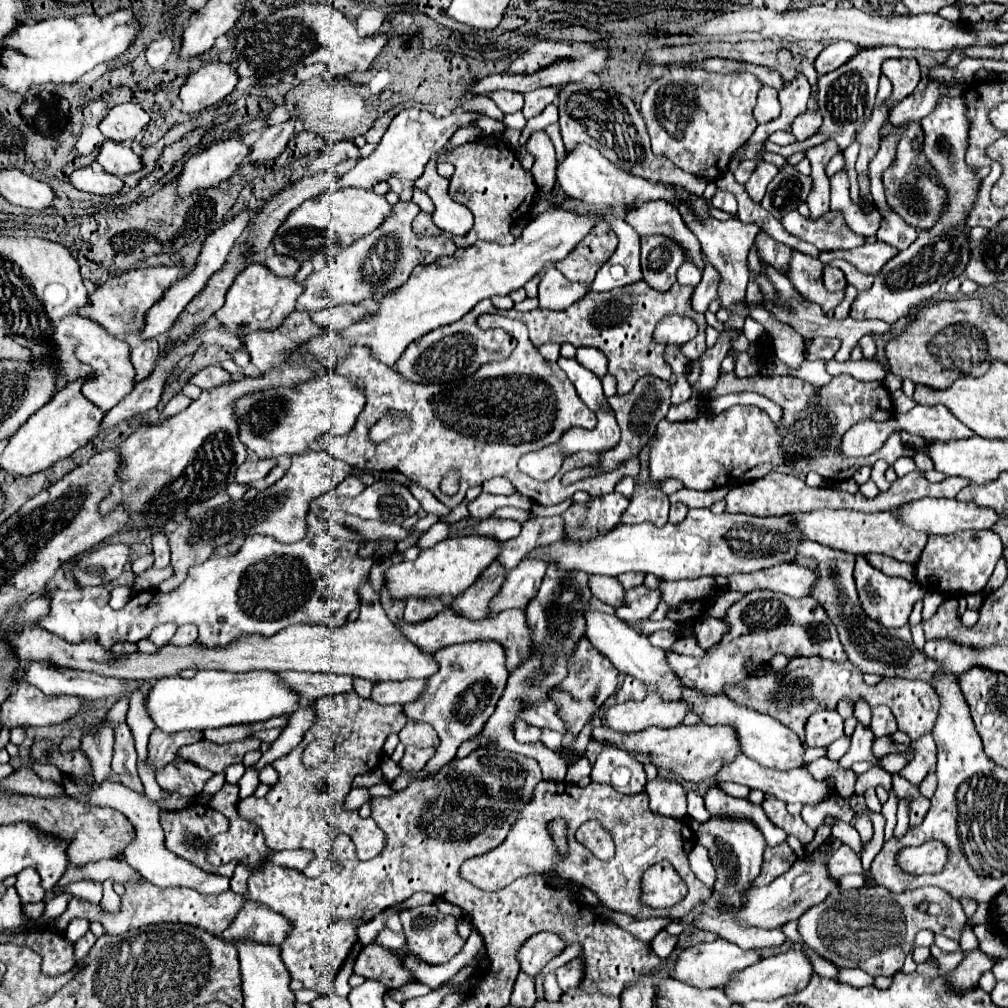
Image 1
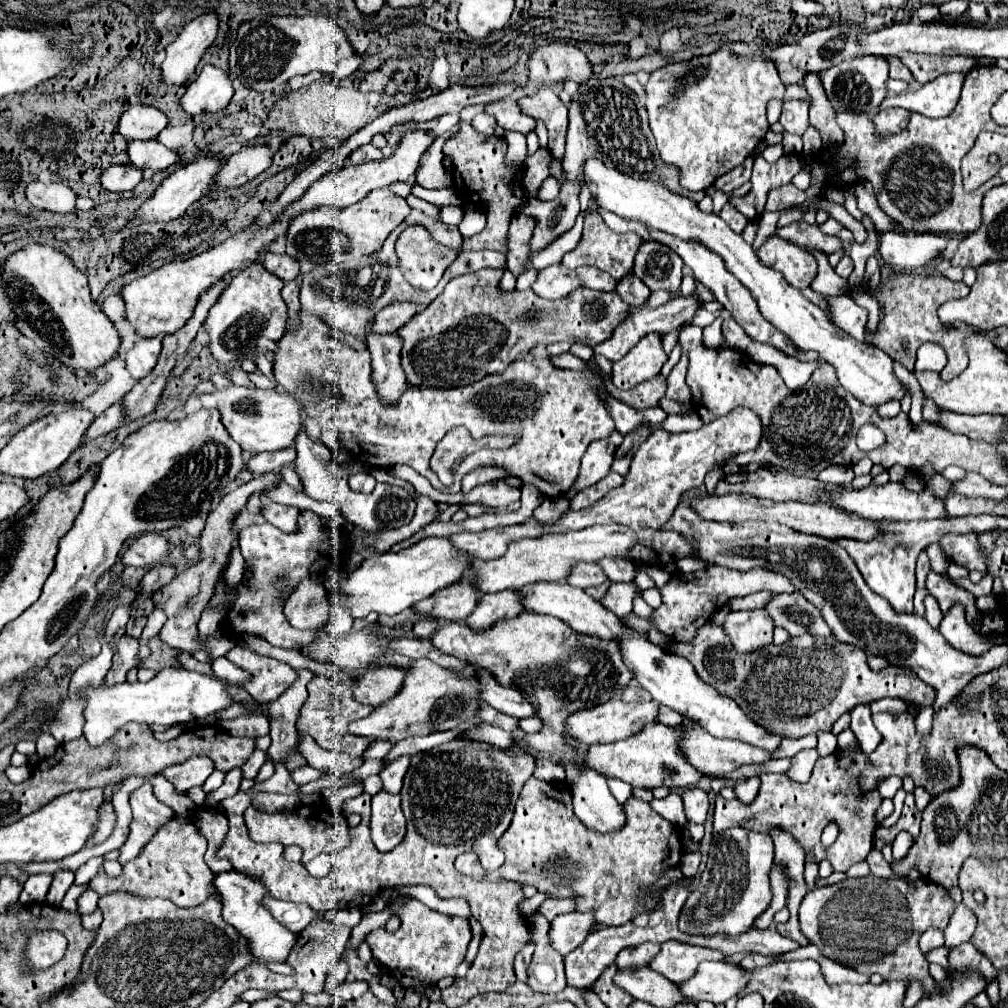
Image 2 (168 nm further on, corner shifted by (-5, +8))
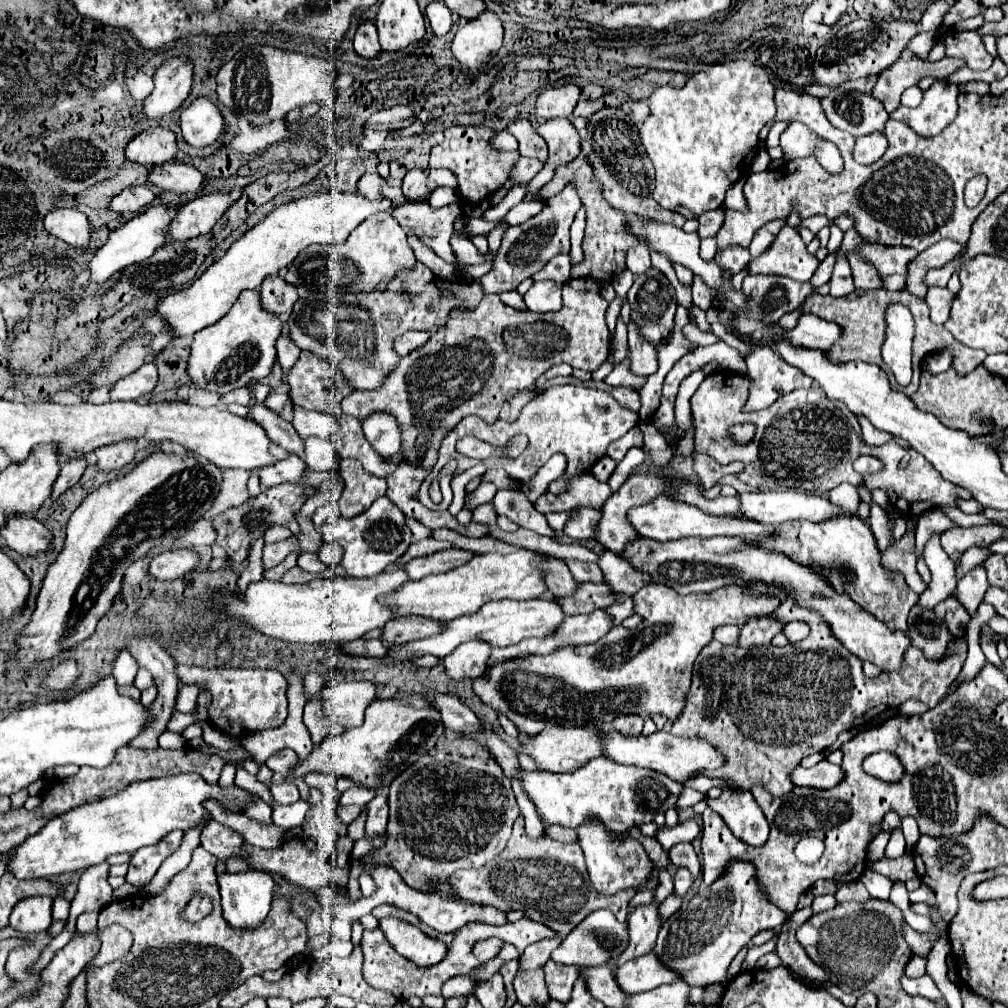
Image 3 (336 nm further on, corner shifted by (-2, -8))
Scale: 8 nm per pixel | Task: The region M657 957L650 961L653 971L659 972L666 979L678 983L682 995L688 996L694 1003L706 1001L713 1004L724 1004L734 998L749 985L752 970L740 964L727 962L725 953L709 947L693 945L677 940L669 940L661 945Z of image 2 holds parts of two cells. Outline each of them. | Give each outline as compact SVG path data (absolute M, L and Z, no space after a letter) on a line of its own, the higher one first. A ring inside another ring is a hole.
M669 940L660 948L657 957L650 961L650 967L676 983L690 980L703 961L726 961L725 953L721 950L677 940Z
M703 961L690 980L681 981L678 987L682 995L688 996L694 1003L706 1001L724 1004L734 998L749 985L752 970L740 964L726 961Z

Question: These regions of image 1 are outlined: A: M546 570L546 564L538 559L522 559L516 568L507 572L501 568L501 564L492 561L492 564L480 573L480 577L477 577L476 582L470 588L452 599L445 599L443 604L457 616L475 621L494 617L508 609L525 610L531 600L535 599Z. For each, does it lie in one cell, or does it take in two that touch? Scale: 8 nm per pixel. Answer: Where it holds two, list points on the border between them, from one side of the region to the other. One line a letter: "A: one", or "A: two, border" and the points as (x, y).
A: two, border (506, 572), (499, 589), (488, 602), (487, 616)

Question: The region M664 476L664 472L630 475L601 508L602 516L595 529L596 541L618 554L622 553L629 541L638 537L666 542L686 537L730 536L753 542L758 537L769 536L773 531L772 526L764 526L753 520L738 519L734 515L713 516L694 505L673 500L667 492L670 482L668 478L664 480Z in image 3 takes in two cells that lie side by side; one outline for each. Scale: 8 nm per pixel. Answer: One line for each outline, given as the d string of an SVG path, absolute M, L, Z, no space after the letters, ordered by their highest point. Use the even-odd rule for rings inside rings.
M664 472L630 475L624 484L620 486L620 489L610 495L610 498L606 500L603 508L601 508L602 516L595 529L596 541L601 543L605 549L609 549L609 551L618 554L622 553L622 550L629 541L638 538L639 535L636 530L632 528L629 520L627 520L627 513L630 508L648 504L654 500L654 498L667 492L668 488L670 488L670 482L668 478L667 480L664 480L664 476L666 476Z
M668 492L663 493L648 504L630 508L627 513L627 520L639 537L649 538L657 542L678 540L686 537L713 537L730 536L738 537L749 542L755 541L758 537L769 536L773 531L772 526L753 522L753 520L743 520L734 515L713 516L705 514L702 509L695 508L694 505L683 504L682 501L673 500Z

